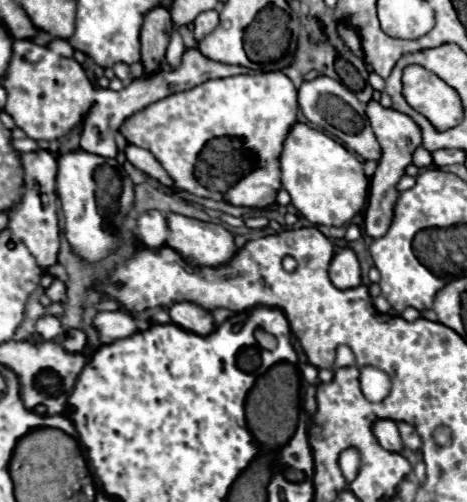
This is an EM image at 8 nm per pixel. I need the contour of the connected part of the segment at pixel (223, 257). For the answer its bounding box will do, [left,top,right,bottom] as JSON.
[167,212,235,266]

